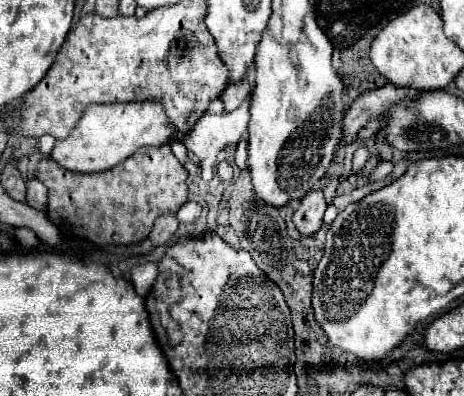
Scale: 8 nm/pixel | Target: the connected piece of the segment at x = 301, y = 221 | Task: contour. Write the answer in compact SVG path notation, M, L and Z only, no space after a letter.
M315 188L313 192L309 192L309 196L301 198L299 210L295 210L293 214L293 224L301 234L313 234L321 226L325 208L327 208L327 202L323 198L323 190Z

